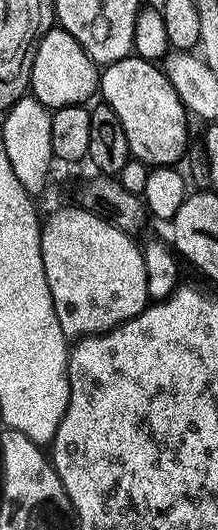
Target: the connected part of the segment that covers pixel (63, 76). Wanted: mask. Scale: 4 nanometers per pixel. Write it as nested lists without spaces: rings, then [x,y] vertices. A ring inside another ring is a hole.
[[[51,28],[38,40],[32,60],[29,93],[51,111],[62,106],[80,106],[95,97],[100,86],[100,70],[84,52],[84,48],[66,30]]]

